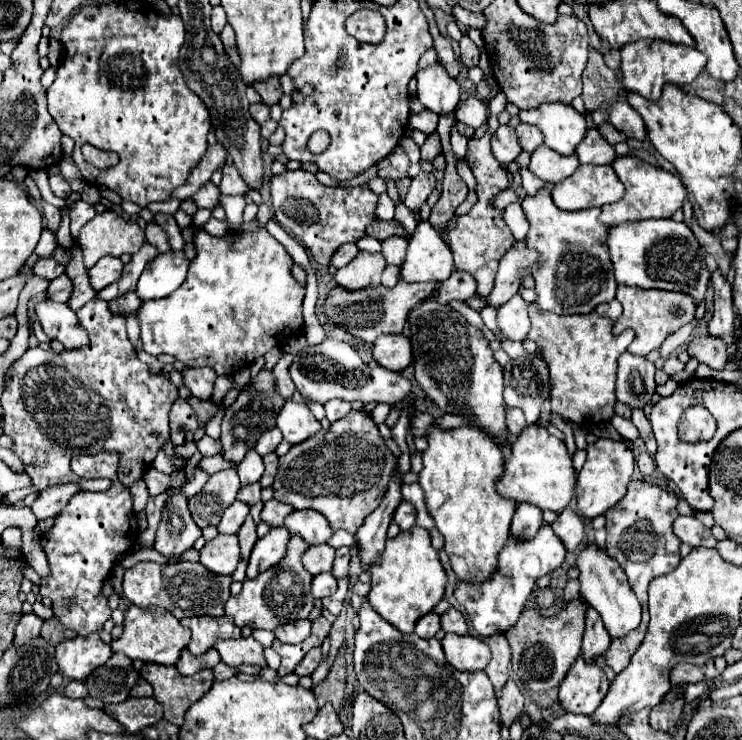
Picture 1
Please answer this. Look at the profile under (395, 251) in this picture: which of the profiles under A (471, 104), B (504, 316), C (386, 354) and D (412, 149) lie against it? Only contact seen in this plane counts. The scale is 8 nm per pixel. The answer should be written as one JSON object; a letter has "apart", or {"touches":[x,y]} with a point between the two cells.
{"A":"apart","B":"apart","C":"apart","D":"apart"}

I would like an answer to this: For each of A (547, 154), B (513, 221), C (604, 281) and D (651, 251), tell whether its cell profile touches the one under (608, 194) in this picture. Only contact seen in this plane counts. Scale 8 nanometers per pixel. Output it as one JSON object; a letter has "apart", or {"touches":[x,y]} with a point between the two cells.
{"A":{"touches":[567,177]},"B":"apart","C":{"touches":[565,209]},"D":"apart"}

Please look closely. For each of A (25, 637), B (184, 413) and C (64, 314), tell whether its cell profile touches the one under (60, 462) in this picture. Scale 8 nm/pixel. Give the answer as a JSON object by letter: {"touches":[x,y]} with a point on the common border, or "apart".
{"A":"apart","B":{"touches":[168,418]},"C":{"touches":[83,330]}}

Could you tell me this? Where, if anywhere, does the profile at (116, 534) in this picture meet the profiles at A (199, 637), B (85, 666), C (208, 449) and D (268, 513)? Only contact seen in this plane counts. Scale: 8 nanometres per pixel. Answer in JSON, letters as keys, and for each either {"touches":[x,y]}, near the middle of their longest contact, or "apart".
{"A":"apart","B":{"touches":[87,635]},"C":"apart","D":"apart"}

